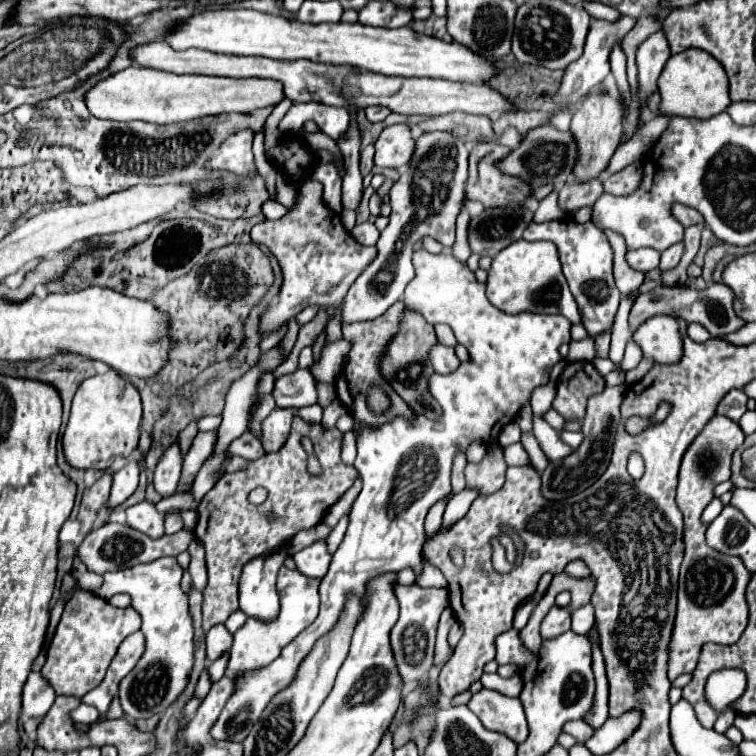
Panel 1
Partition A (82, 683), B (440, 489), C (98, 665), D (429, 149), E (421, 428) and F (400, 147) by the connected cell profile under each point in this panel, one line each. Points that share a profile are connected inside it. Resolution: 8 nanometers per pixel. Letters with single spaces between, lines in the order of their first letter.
A C
B E
D
F

